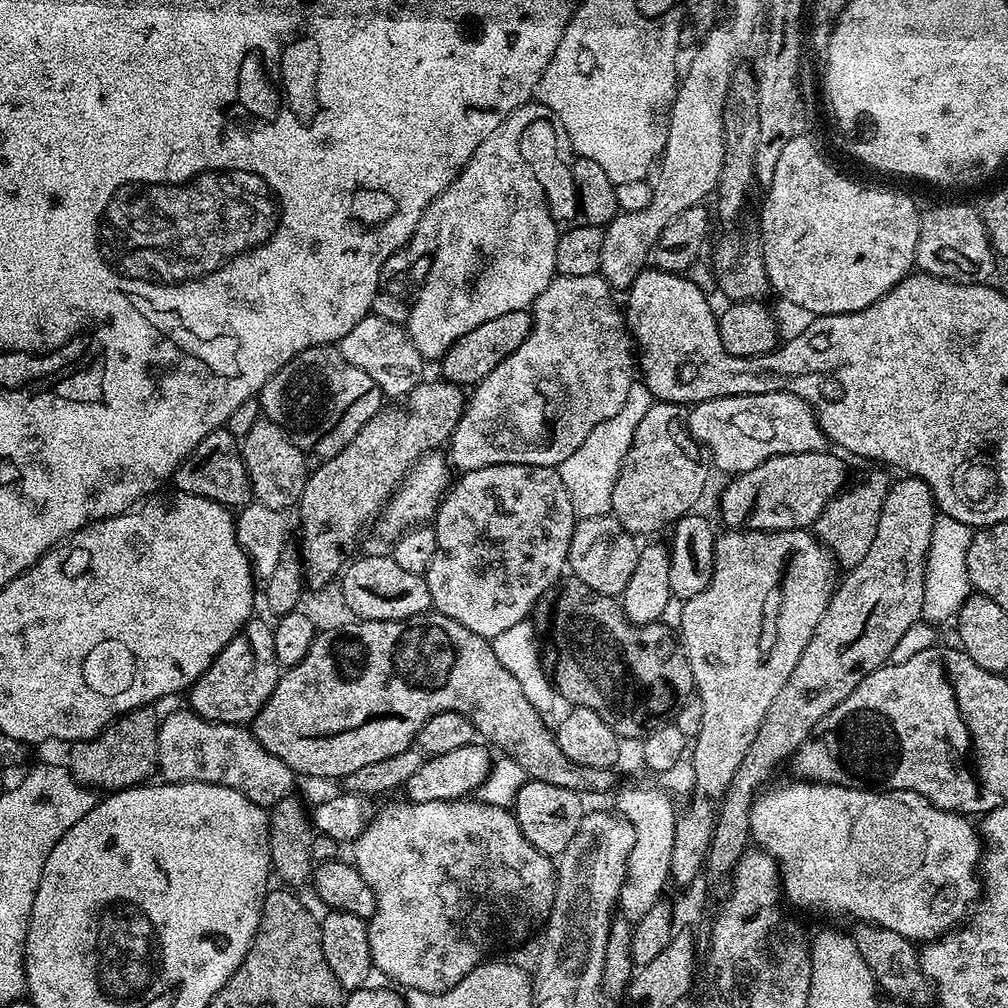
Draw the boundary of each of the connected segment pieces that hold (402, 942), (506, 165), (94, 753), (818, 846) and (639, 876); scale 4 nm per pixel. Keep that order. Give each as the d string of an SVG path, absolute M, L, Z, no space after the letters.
M405 798L399 800L397 804L388 804L381 812L377 811L351 845L354 867L362 874L362 878L366 878L366 886L374 890L376 899L374 914L366 921L372 966L377 973L381 972L382 975L389 976L393 980L391 981L393 985L401 984L401 986L396 985L401 989L414 992L445 992L458 982L462 982L462 978L466 978L470 970L485 963L486 958L493 955L492 947L499 940L524 940L531 934L535 924L536 927L543 925L548 918L548 911L552 908L552 899L556 893L554 860L553 857L546 856L534 846L530 846L530 842L526 842L526 836L522 834L515 815L507 808L485 804L476 798L426 801L417 804Z
M529 102L516 109L505 118L502 126L494 130L474 150L466 166L450 182L450 186L440 195L440 225L436 228L436 257L428 268L428 277L420 288L420 293L410 304L406 331L418 354L425 361L436 362L444 357L446 350L454 346L464 334L469 334L476 326L488 319L507 314L514 310L524 310L535 304L537 298L550 286L557 275L556 237L558 223L550 214L547 198L542 186L534 178L533 171L526 166L519 150L522 130L535 119L555 121L554 110L539 102Z
M152 706L135 708L130 710L124 716L118 717L112 721L107 728L104 728L96 736L91 736L89 740L78 740L71 745L68 752L68 761L66 767L72 773L74 779L79 784L85 784L86 787L93 790L101 790L105 793L120 792L123 788L135 788L138 784L143 784L149 779L151 772L157 771L158 765L158 730L162 719L161 713L156 713L157 709Z
M797 779L796 788L765 787L762 794L757 795L752 808L749 809L750 824L748 831L755 843L762 846L763 851L770 852L778 862L780 883L786 893L786 900L796 908L805 908L808 912L816 912L821 908L828 916L850 914L857 921L876 924L886 930L894 930L894 934L902 934L913 942L930 942L942 931L955 927L965 919L974 901L979 899L982 880L979 875L972 876L972 867L982 860L982 840L974 834L971 819L958 818L955 812L942 812L938 806L927 803L921 796L911 794L870 794L867 788L837 788L835 786L814 786L813 781Z
M632 784L629 788L622 788L615 793L617 796L614 808L634 830L634 842L628 855L626 878L622 882L618 908L623 919L633 924L641 920L642 914L646 914L650 906L661 901L662 888L669 883L678 812L677 809L672 809L671 798L652 784Z

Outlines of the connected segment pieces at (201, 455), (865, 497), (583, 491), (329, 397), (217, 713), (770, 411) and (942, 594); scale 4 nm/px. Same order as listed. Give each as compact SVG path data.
M227 427L206 434L206 438L202 438L196 449L178 465L171 483L175 491L201 496L203 500L213 500L229 510L239 510L253 499L250 478L240 453L240 440L230 434Z
M876 470L865 480L860 480L856 485L845 487L836 497L824 507L822 514L818 514L814 525L814 535L829 553L834 557L835 563L851 570L866 558L870 545L874 543L874 534L878 534L878 518L882 514L882 502L886 498L890 487L887 471Z
M634 382L630 386L630 392L626 394L626 400L622 402L622 408L612 418L606 418L604 422L598 422L590 434L586 434L586 440L566 462L558 466L562 483L566 493L570 496L573 514L580 520L606 516L612 510L612 491L618 482L620 463L626 458L626 454L632 448L634 430L638 430L638 422L646 415L646 410L654 403L651 390L642 382Z
M319 344L302 350L302 354L276 371L258 399L263 415L282 426L301 452L327 458L354 440L354 434L380 412L386 397L370 374L342 358L339 347Z
M253 618L245 624L242 631L217 654L214 662L204 671L187 693L191 711L207 720L217 720L219 724L247 725L262 710L262 706L270 698L274 686L280 680L282 669L274 654L273 625L264 620Z
M759 392L753 396L731 395L707 400L687 409L686 423L693 440L706 449L711 463L716 463L721 473L739 474L754 470L754 466L775 456L823 452L826 448L824 431L818 426L812 408L789 392Z
M937 515L934 530L930 538L928 561L924 567L924 611L923 619L928 622L936 620L951 621L961 606L973 595L974 589L968 578L966 554L972 541L973 529L958 522L958 518Z

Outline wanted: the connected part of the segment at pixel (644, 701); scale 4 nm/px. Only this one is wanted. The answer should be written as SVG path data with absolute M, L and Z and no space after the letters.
M575 578L565 579L552 598L543 608L548 619L548 644L552 647L550 679L561 701L569 700L569 705L594 710L606 726L616 731L617 737L643 738L667 717L667 712L675 713L693 695L692 671L683 647L664 622L632 624L617 597L598 594L598 590L590 590L586 582Z

